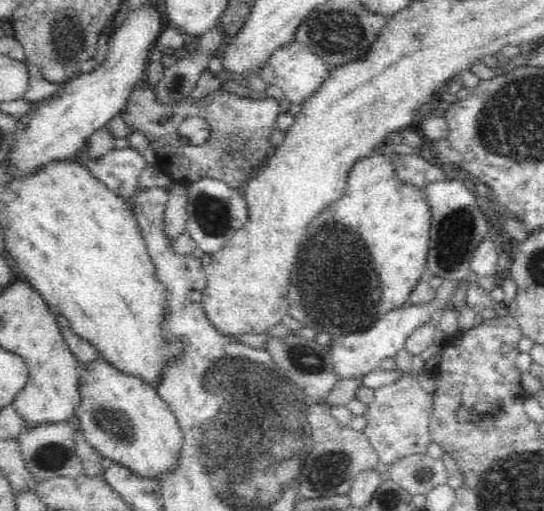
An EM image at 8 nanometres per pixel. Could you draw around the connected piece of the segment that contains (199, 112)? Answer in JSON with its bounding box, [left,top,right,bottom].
[120,83,279,190]

